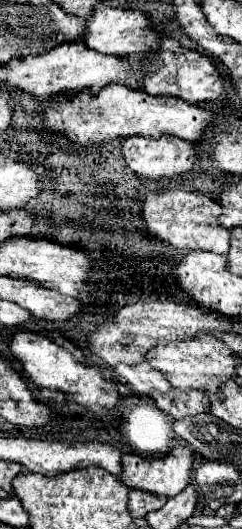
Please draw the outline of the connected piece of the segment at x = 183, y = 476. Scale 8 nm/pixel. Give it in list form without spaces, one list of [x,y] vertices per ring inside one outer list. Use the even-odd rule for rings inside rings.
[[[178,445],[170,453],[166,453],[164,457],[142,457],[142,455],[128,453],[128,455],[122,457],[124,473],[122,473],[120,479],[128,487],[150,491],[154,495],[172,497],[172,495],[180,493],[192,481],[192,465],[194,465],[194,459],[196,459],[196,455],[194,455],[194,451],[188,445]]]

